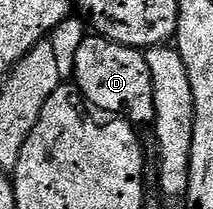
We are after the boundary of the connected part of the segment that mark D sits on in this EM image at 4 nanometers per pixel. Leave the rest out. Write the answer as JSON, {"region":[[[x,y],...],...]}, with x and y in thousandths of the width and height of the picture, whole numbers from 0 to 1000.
{"region":[[[418,167],[404,196],[366,206],[343,254],[343,368],[362,421],[441,526],[479,522],[479,545],[577,560],[643,608],[695,603],[714,584],[709,340],[690,340],[667,239],[563,215],[498,177]]]}

